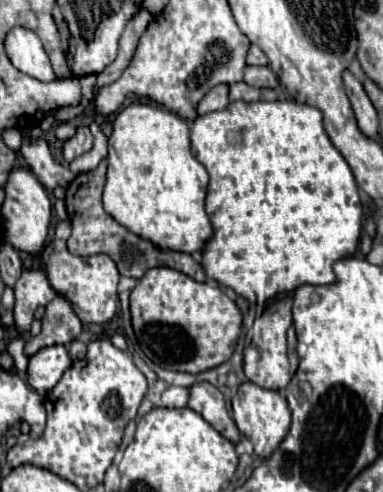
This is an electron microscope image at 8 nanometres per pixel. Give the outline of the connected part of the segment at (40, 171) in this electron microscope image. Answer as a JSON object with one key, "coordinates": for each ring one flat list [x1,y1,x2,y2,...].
{"coordinates":[[23,138,23,146,21,146,21,154,27,160,29,168,33,170,33,174,37,176,37,180,47,188,53,190,57,186,67,186,75,174,71,170,65,170,61,164,55,164,49,146,45,140,31,140,31,138]]}

